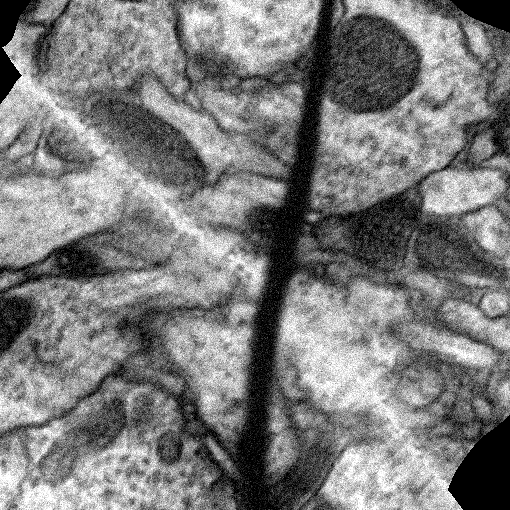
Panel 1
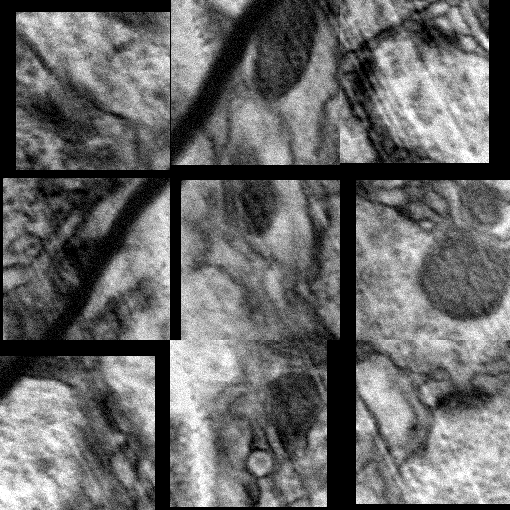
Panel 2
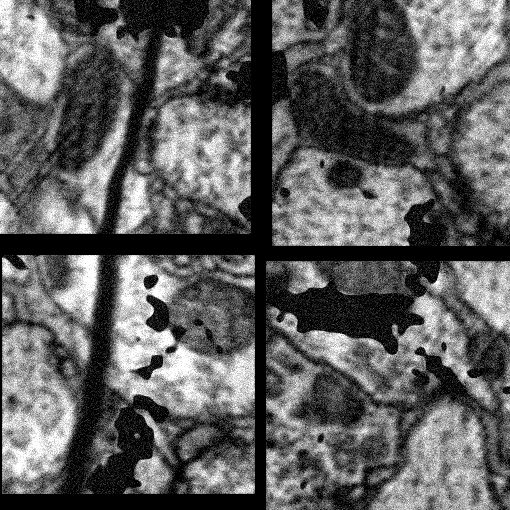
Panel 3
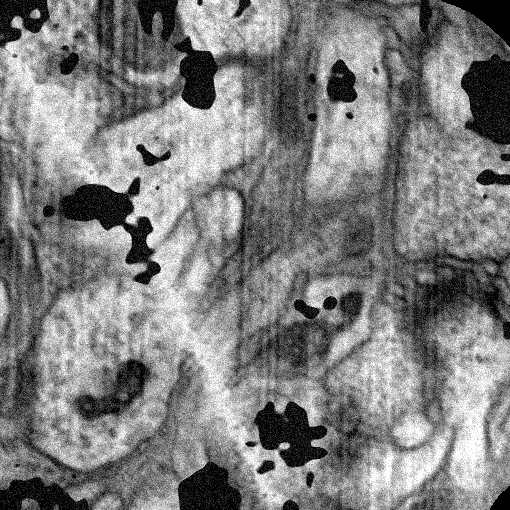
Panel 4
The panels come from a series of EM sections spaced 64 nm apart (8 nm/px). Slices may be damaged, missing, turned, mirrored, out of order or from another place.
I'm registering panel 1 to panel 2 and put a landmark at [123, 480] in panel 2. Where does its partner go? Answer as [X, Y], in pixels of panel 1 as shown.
[423, 422]

